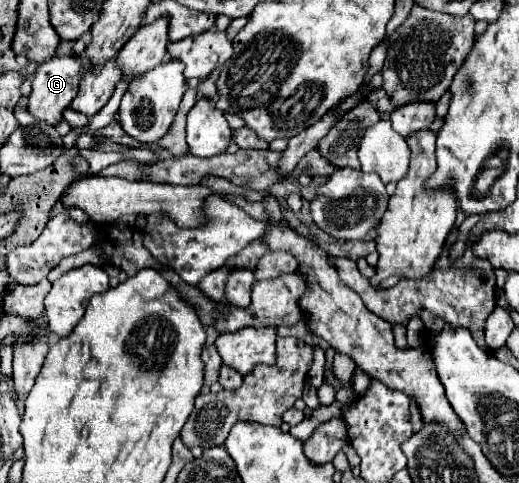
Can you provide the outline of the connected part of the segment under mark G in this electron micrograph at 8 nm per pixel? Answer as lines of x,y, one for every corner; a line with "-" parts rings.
53,56
47,64
37,66
27,106
31,116
51,126
63,120
63,110
77,96
79,74
81,64
73,56

